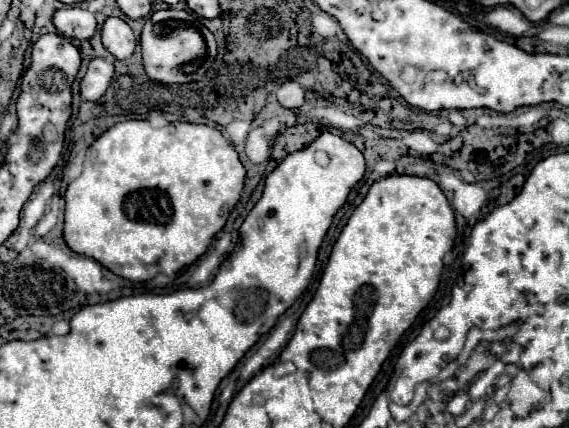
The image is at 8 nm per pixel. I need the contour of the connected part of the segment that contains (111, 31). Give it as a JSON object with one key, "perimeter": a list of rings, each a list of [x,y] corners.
{"perimeter":[[[106,18],[102,26],[102,44],[118,60],[130,58],[136,50],[136,38],[122,18]]]}

